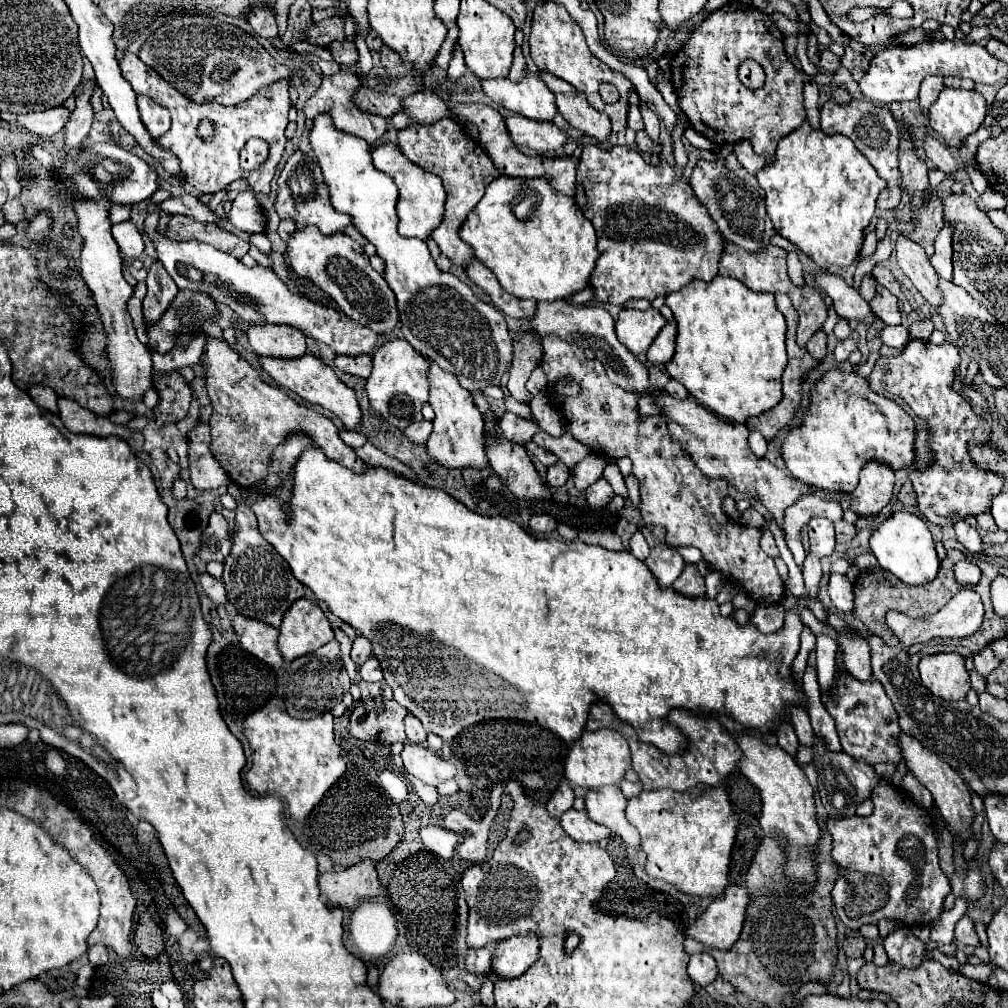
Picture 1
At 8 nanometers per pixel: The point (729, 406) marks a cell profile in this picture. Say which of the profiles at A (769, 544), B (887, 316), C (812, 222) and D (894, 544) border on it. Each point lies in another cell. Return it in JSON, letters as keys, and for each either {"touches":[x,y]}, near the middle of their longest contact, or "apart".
{"A":"apart","B":"apart","C":"apart","D":"apart"}

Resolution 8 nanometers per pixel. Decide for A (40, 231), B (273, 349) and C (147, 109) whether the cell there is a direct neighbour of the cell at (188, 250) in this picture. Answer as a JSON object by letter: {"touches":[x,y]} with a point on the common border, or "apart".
{"A":"apart","B":{"touches":[281,324]},"C":"apart"}

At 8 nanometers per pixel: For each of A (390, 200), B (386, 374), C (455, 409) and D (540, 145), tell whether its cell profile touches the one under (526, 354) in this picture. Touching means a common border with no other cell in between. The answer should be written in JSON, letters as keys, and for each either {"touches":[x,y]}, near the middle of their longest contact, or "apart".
{"A":{"touches":[513,351]},"B":"apart","C":"apart","D":"apart"}

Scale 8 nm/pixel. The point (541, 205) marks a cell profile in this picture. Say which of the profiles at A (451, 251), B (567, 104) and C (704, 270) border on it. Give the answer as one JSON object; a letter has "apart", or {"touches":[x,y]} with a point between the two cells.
{"A":{"touches":[466,218]},"B":"apart","C":{"touches":[595,236]}}

